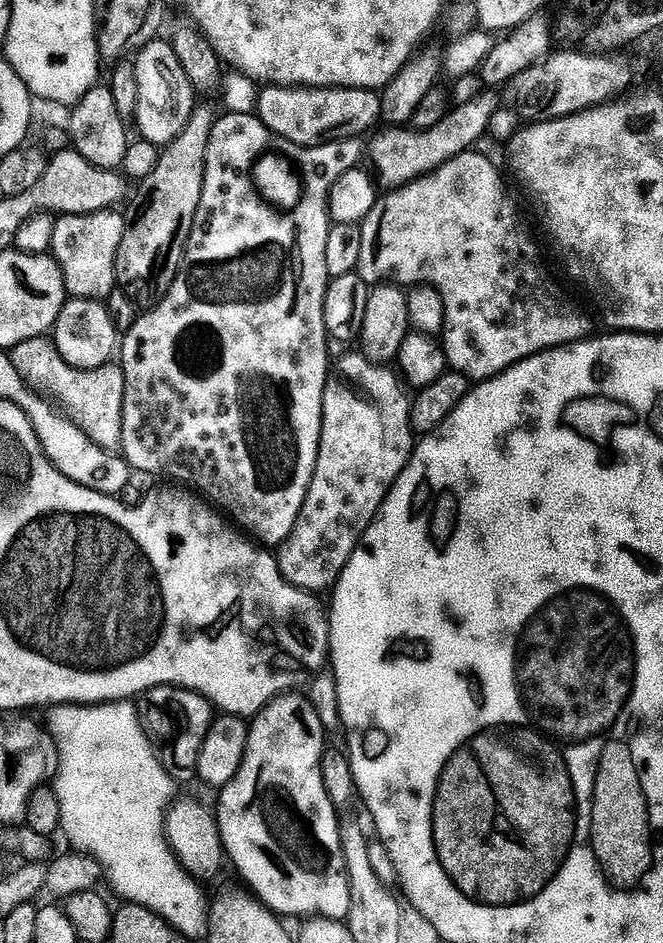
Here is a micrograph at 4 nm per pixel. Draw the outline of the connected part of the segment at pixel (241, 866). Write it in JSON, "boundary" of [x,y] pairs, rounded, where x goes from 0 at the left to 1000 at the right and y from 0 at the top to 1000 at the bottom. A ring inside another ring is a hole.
{"boundary":[[[430,736],[379,760],[374,790],[359,821],[330,841],[329,873],[342,911],[382,942],[385,953],[428,971],[523,977],[528,935],[516,906],[514,866],[499,853],[487,829],[486,806],[492,794],[489,768],[459,736]]]}

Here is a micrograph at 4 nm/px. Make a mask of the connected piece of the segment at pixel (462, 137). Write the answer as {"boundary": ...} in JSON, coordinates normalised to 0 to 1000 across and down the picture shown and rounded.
{"boundary":[[[777,33],[766,42],[747,48],[745,53],[727,67],[724,80],[729,90],[736,94],[716,99],[712,103],[701,105],[677,121],[671,127],[659,129],[653,136],[641,140],[614,140],[609,134],[587,135],[587,140],[567,144],[561,148],[561,174],[560,177],[570,183],[570,191],[581,200],[596,201],[608,199],[609,196],[627,191],[632,187],[643,187],[665,178],[673,171],[694,165],[695,162],[713,158],[718,151],[732,142],[742,125],[747,123],[753,112],[757,112],[757,102],[753,97],[738,95],[738,91],[759,92],[771,86],[781,77],[795,73],[816,63],[814,55],[824,49],[811,40],[792,45],[792,33]]]}

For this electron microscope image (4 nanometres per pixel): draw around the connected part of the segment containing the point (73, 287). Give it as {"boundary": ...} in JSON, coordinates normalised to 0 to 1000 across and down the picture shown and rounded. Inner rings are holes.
{"boundary":[[[157,222],[136,228],[97,227],[80,236],[75,267],[95,287],[98,309],[110,317],[140,317],[163,314],[170,309],[176,300],[176,267],[192,238],[192,232],[179,225]]]}

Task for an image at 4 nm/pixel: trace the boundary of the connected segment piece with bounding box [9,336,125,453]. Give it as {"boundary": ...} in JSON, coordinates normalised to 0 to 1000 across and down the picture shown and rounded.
{"boundary":[[[69,356],[30,363],[14,372],[14,378],[24,392],[44,406],[63,407],[68,415],[75,414],[90,422],[87,423],[89,429],[136,468],[154,473],[161,479],[179,480],[183,478],[189,394],[179,385],[164,384],[136,391],[107,389],[94,381],[83,364]]]}

